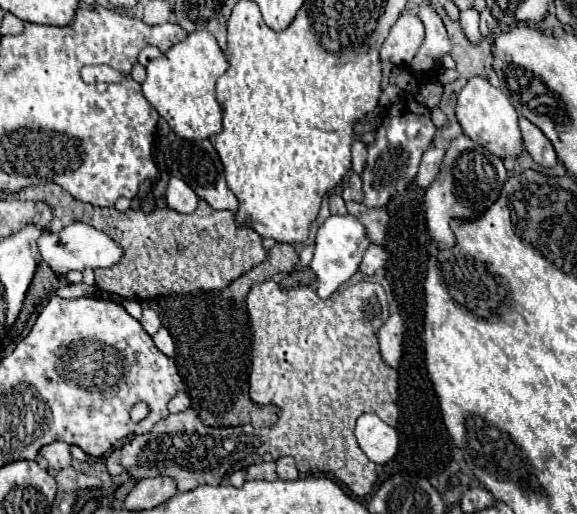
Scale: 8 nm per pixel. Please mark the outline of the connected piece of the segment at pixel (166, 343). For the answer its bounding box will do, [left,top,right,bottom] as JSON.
[153,327,175,357]

